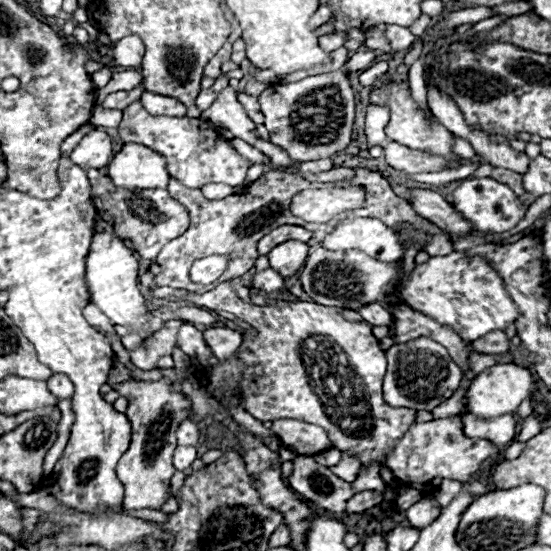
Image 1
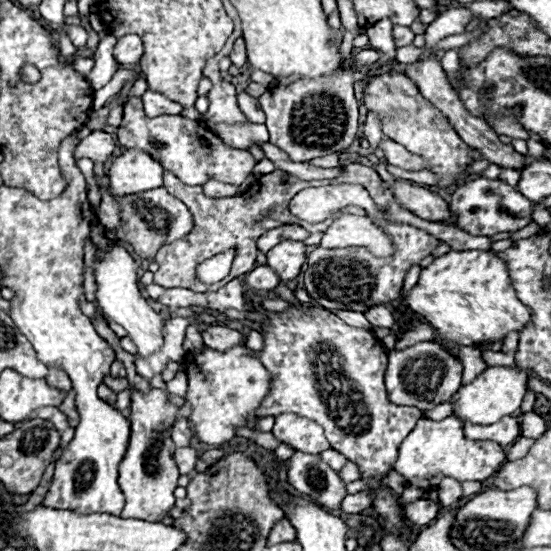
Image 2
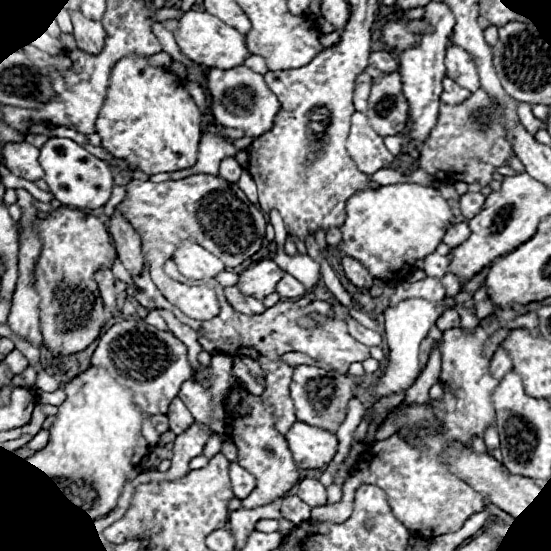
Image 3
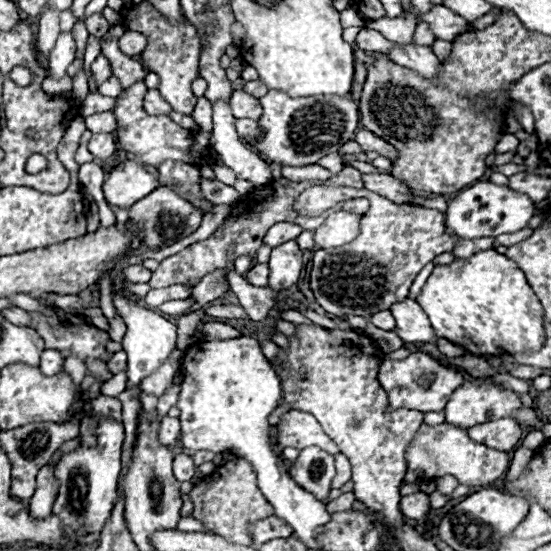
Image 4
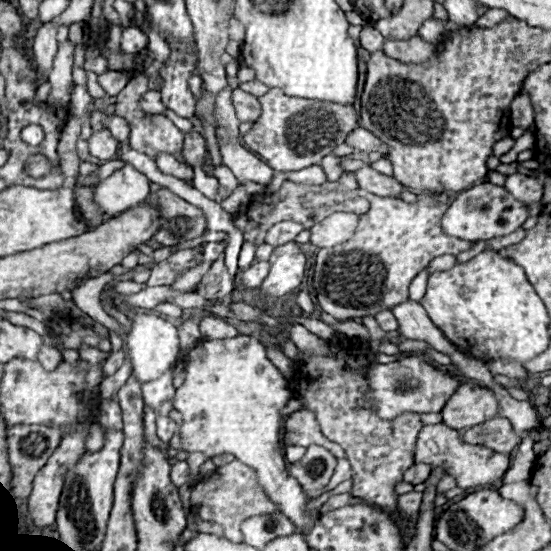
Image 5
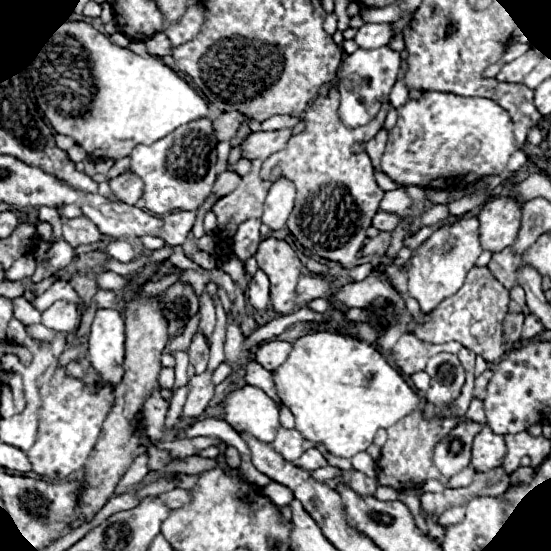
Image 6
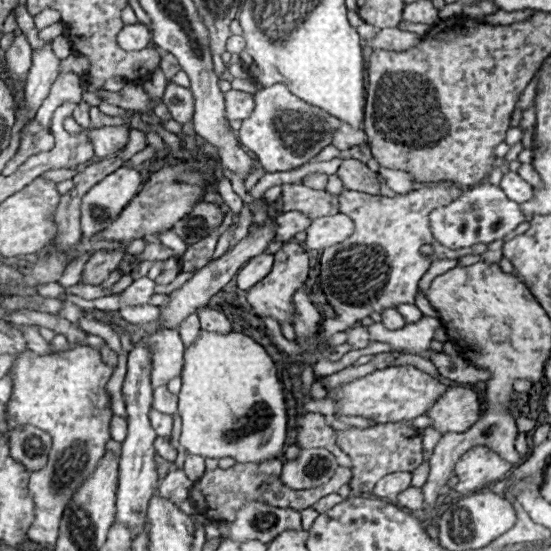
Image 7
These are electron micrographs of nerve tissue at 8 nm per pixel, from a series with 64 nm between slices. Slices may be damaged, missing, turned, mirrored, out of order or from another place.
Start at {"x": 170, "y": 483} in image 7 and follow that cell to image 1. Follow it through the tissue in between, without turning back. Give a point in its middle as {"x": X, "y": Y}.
{"x": 184, "y": 456}

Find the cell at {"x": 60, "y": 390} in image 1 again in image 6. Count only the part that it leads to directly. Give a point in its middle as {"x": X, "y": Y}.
{"x": 174, "y": 498}

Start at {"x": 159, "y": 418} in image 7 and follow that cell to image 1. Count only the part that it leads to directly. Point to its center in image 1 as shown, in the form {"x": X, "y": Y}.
{"x": 188, "y": 434}

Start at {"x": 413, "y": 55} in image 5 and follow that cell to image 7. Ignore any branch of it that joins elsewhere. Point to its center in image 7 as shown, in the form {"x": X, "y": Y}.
{"x": 389, "y": 39}

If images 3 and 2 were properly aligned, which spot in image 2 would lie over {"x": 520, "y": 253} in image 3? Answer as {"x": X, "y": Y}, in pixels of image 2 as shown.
{"x": 116, "y": 462}

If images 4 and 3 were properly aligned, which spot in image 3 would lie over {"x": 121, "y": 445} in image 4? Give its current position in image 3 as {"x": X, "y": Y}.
{"x": 504, "y": 261}

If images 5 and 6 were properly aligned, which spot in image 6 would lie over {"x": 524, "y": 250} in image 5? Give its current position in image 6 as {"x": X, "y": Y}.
{"x": 422, "y": 73}

